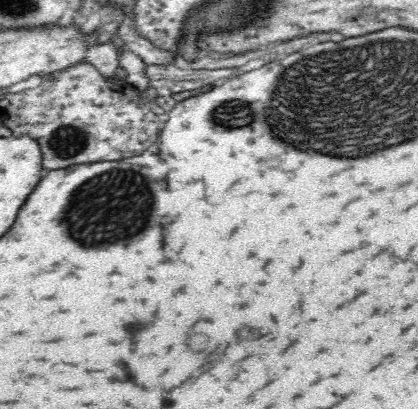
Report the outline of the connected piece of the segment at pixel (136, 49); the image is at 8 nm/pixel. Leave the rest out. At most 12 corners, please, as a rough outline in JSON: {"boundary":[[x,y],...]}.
{"boundary":[[122,23],[120,43],[144,59],[146,65],[178,65],[172,51]]}

